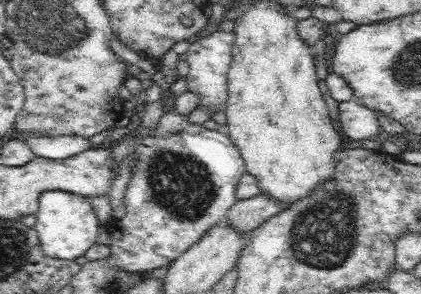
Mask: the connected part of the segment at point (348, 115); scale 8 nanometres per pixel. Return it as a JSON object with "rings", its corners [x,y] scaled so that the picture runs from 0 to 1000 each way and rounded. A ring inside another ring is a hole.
{"rings":[[[838,337],[803,357],[805,395],[798,418],[822,473],[903,473],[910,446],[891,401],[891,374]]]}

